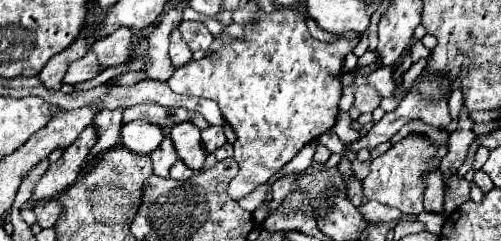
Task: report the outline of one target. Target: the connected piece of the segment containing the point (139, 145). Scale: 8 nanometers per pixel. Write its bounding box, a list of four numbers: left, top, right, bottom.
[121,120,163,154]

